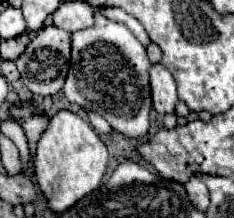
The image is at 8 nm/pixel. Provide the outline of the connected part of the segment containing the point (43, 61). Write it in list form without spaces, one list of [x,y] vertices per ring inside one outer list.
[[[44,26],[40,32],[36,32],[34,40],[26,46],[24,54],[16,60],[18,72],[22,76],[22,82],[28,86],[32,94],[38,96],[54,96],[62,90],[64,78],[68,74],[70,66],[70,34],[56,28],[56,26]]]

